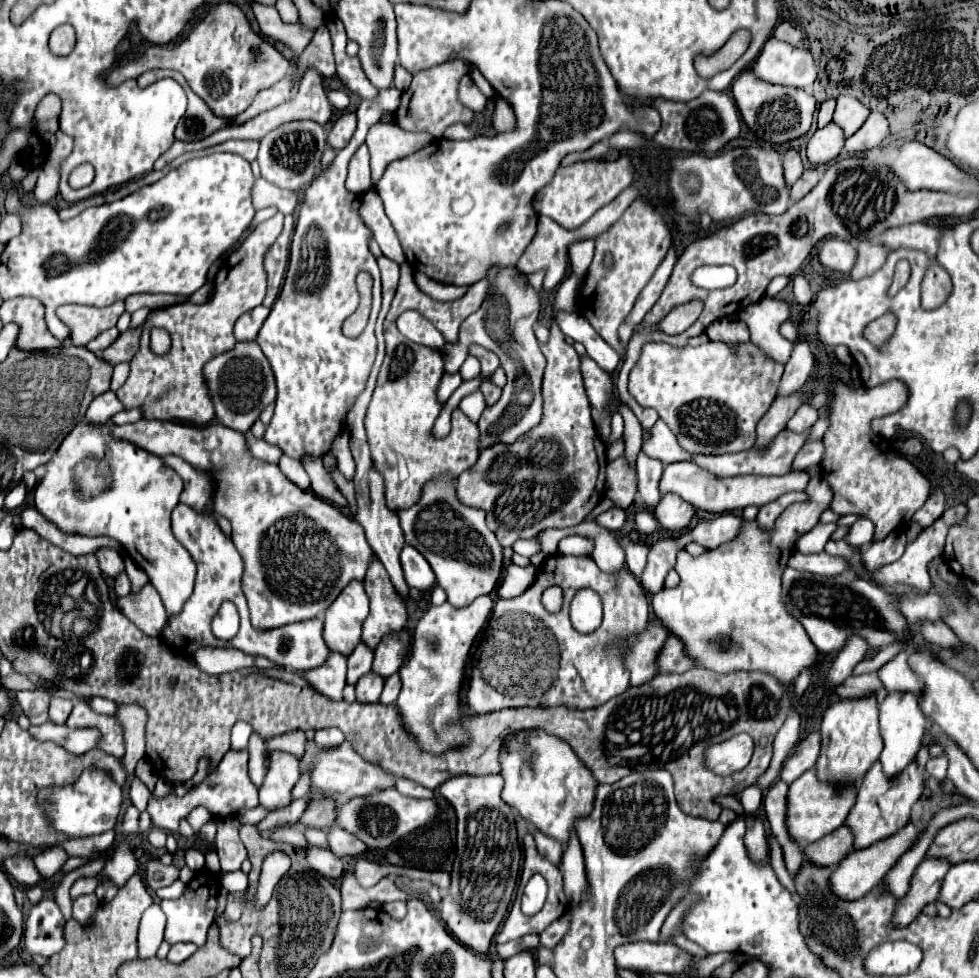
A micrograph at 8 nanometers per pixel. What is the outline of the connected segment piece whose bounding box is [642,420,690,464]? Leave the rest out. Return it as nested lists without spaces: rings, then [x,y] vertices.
[[[658,420],[650,428],[650,438],[644,440],[642,450],[652,458],[660,458],[664,464],[678,462],[678,460],[690,460],[690,456],[684,450],[680,450],[676,436],[668,430],[668,426],[662,420]]]

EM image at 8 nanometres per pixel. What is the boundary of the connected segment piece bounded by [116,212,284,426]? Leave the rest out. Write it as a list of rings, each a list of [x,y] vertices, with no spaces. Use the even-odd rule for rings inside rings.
[[[278,212],[270,220],[258,224],[252,238],[226,258],[214,278],[214,290],[208,304],[174,304],[162,310],[150,310],[142,328],[140,348],[130,362],[130,376],[116,392],[126,408],[140,408],[144,420],[184,420],[194,426],[206,426],[214,418],[202,368],[214,356],[234,348],[236,338],[232,328],[236,320],[262,304],[266,294],[264,254],[280,236],[282,220],[284,214]],[[156,326],[162,326],[172,334],[172,348],[166,356],[156,356],[150,350],[150,330]]]

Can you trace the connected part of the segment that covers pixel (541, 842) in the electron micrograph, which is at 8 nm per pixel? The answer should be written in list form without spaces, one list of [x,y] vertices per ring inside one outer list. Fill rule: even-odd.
[[[538,830],[534,832],[534,838],[536,838],[536,844],[538,844],[538,850],[540,850],[540,854],[542,854],[544,858],[548,858],[548,860],[550,860],[554,866],[560,866],[562,852],[564,852],[562,844],[560,844],[560,842],[556,842],[554,838],[548,838],[548,836],[540,834]]]

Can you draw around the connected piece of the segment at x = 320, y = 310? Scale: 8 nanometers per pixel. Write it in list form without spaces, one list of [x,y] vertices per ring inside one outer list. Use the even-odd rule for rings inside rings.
[[[380,90],[376,98],[362,100],[358,106],[358,128],[350,142],[336,152],[334,162],[314,178],[300,204],[296,232],[292,240],[290,264],[282,292],[278,294],[270,316],[262,324],[256,342],[270,360],[276,376],[278,398],[264,440],[278,446],[286,456],[304,462],[304,458],[322,458],[328,454],[334,438],[342,432],[346,414],[354,400],[364,392],[376,358],[374,324],[382,304],[380,270],[376,258],[368,250],[368,228],[360,222],[356,208],[358,196],[344,188],[346,168],[352,154],[364,144],[366,132],[376,124],[388,108],[398,108],[400,90]],[[360,270],[368,270],[374,278],[374,302],[368,326],[358,338],[342,334],[342,322],[358,306],[358,290],[354,278]]]

